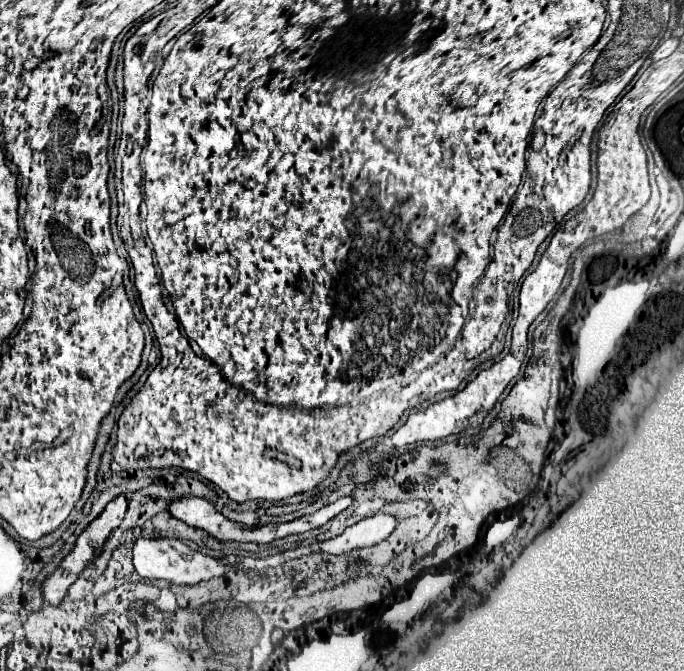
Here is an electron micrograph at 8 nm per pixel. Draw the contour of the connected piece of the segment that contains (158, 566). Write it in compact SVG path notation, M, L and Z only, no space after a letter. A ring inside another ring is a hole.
M138 537L134 543L134 567L136 573L144 579L164 579L176 585L194 585L198 581L208 581L214 577L225 575L225 570L230 567L223 564L219 559L198 553L194 549L190 549L188 545L184 545L180 539L146 539L146 537Z

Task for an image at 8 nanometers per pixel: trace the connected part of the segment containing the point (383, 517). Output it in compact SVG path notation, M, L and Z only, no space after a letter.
M376 513L372 517L366 517L366 519L350 525L350 527L346 527L344 533L340 533L340 535L328 539L328 541L318 541L318 543L304 545L304 547L298 547L298 549L290 549L290 551L284 551L284 553L278 553L278 555L270 555L270 557L264 557L264 559L244 557L244 567L248 567L248 569L266 569L266 567L274 567L282 561L296 559L296 557L316 553L316 551L340 555L340 553L352 551L356 547L368 547L368 545L384 541L394 531L396 523L398 523L398 519L394 515Z

